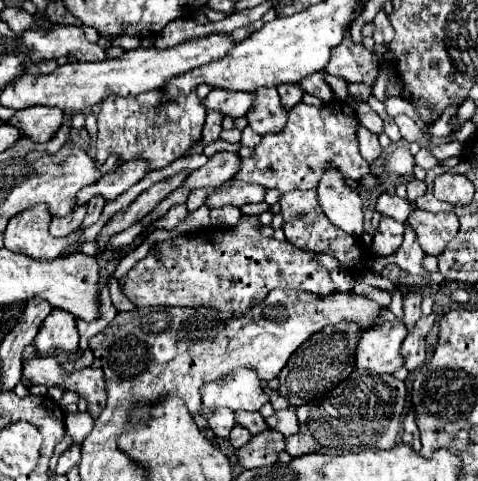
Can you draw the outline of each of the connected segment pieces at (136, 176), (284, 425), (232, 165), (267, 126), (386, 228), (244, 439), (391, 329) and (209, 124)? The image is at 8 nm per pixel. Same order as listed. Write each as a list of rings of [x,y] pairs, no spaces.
[[[132,160],[128,164],[122,164],[116,172],[102,176],[88,188],[82,188],[76,194],[76,208],[88,204],[94,196],[102,196],[104,200],[116,200],[122,192],[126,192],[130,186],[142,180],[146,172],[148,172],[148,164],[144,164],[144,160]]]
[[[280,410],[276,412],[274,416],[266,418],[266,424],[270,430],[278,430],[282,432],[284,436],[290,436],[294,432],[298,432],[298,418],[296,418],[296,412],[294,410]]]
[[[218,152],[214,154],[202,168],[194,170],[184,186],[188,188],[204,188],[204,186],[220,186],[234,178],[240,170],[240,156],[232,152]]]
[[[258,88],[252,96],[254,102],[246,116],[248,126],[260,136],[270,132],[280,132],[286,124],[288,112],[282,108],[276,88]]]
[[[382,218],[376,234],[374,234],[374,242],[372,242],[372,248],[376,254],[382,254],[382,256],[388,256],[392,252],[396,252],[402,244],[402,238],[404,238],[404,224],[402,222],[396,222],[392,218]]]
[[[236,424],[236,428],[230,432],[230,442],[232,442],[234,448],[242,448],[242,446],[246,446],[250,442],[250,436],[252,434],[246,428],[242,428],[240,424]]]
[[[402,320],[384,322],[382,326],[362,332],[354,356],[356,368],[364,368],[376,374],[396,372],[404,364],[404,358],[400,354],[400,344],[406,334],[408,332]]]
[[[206,112],[206,124],[204,124],[204,130],[202,130],[202,142],[204,144],[210,144],[210,142],[216,142],[220,138],[220,132],[222,132],[222,114],[218,112]]]

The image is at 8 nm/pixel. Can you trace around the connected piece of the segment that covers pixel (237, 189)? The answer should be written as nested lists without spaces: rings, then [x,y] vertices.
[[[234,180],[232,188],[228,188],[228,190],[214,190],[208,196],[206,204],[210,208],[218,208],[218,206],[224,206],[224,204],[232,204],[232,206],[242,208],[248,202],[262,202],[264,194],[266,194],[266,188],[260,188],[258,184],[246,184],[246,182]]]

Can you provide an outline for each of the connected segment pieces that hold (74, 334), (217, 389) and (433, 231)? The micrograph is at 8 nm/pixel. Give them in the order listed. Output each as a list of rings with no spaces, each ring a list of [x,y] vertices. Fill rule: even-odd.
[[[56,308],[42,324],[34,344],[40,352],[46,352],[48,348],[62,348],[62,354],[56,356],[58,362],[68,362],[68,354],[78,348],[78,330],[76,330],[76,318]]]
[[[240,368],[224,380],[214,380],[204,384],[202,404],[210,410],[230,408],[230,410],[260,410],[270,398],[260,386],[256,368]]]
[[[414,208],[407,221],[416,232],[422,250],[430,256],[438,256],[460,228],[454,212],[437,214]]]

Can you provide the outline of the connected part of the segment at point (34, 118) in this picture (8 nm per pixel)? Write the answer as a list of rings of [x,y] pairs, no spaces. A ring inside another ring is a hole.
[[[32,106],[28,110],[16,112],[8,124],[16,126],[24,136],[32,138],[34,142],[48,142],[60,128],[64,114],[60,108],[46,108],[46,106]]]

